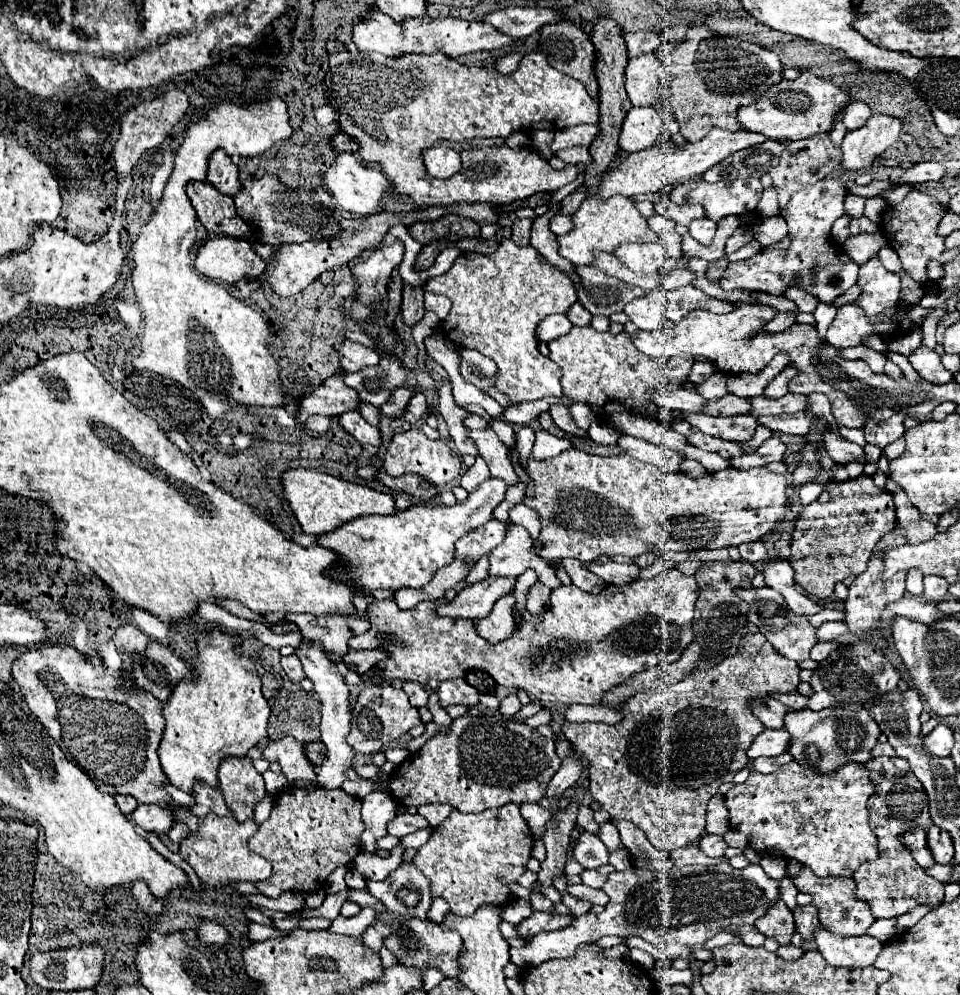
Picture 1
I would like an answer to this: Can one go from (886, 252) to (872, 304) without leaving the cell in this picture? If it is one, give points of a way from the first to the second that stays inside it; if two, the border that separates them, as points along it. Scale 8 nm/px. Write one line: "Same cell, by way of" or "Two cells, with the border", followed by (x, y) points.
Two cells, with the border (878, 253), (882, 265), (884, 265), (884, 267), (888, 271), (897, 273), (900, 276)

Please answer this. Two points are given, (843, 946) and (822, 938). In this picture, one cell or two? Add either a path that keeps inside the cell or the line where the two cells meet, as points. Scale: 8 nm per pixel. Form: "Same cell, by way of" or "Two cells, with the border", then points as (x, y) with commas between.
Same cell, by way of (833, 940)

